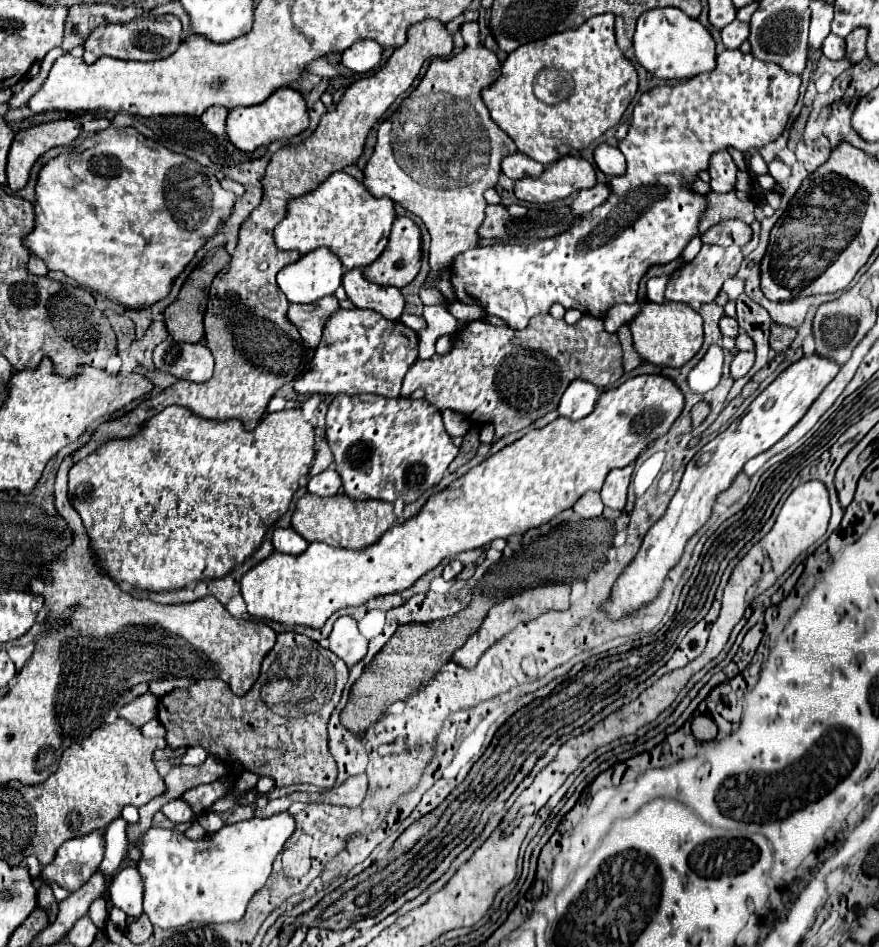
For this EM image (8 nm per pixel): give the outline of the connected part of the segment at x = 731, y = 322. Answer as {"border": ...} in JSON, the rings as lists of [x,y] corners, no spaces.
{"border":[[[724,316],[724,318],[720,320],[720,330],[722,330],[724,336],[736,338],[736,336],[738,336],[738,322],[736,322],[734,318],[730,318],[730,316]]]}

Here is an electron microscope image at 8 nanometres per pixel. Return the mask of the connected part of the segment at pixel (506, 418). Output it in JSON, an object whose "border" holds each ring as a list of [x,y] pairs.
{"border":[[[550,314],[536,316],[524,330],[508,330],[506,326],[490,326],[480,320],[468,322],[456,334],[452,350],[444,356],[434,354],[428,360],[416,360],[408,370],[402,386],[402,396],[410,396],[416,388],[426,392],[426,400],[432,402],[440,412],[456,410],[468,416],[472,422],[490,422],[496,428],[496,438],[502,438],[510,432],[518,432],[534,424],[540,416],[550,410],[556,410],[560,396],[568,384],[576,378],[592,382],[598,388],[616,382],[622,376],[622,348],[616,334],[604,330],[600,318],[582,316],[574,326],[564,320],[556,320]]]}

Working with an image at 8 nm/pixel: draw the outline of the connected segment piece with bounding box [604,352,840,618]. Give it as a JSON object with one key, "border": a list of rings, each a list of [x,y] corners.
{"border":[[[810,354],[790,364],[750,406],[744,416],[734,420],[722,434],[718,434],[712,442],[708,442],[686,466],[680,488],[674,494],[666,514],[648,530],[642,540],[642,546],[636,558],[628,564],[628,568],[620,574],[612,588],[610,604],[604,610],[612,618],[620,618],[632,610],[638,610],[652,602],[662,588],[662,582],[670,568],[680,560],[686,540],[708,522],[712,506],[720,492],[724,492],[736,474],[744,468],[744,464],[756,454],[774,446],[780,438],[784,438],[792,426],[800,422],[800,418],[808,412],[812,402],[820,396],[820,392],[830,384],[830,380],[838,374],[840,364],[824,358],[820,354]]]}

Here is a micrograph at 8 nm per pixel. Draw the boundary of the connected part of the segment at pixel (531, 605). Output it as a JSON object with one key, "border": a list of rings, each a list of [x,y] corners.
{"border":[[[546,584],[546,586],[540,586],[540,588],[530,588],[530,590],[524,590],[520,594],[514,594],[506,600],[502,600],[500,604],[492,606],[490,612],[486,614],[482,626],[466,640],[466,644],[454,652],[454,660],[460,664],[460,666],[466,666],[466,668],[472,668],[480,656],[490,648],[490,644],[494,644],[498,638],[502,638],[506,632],[510,632],[516,624],[520,622],[526,622],[526,620],[532,620],[548,610],[566,610],[568,608],[568,596],[570,596],[570,584]]]}

